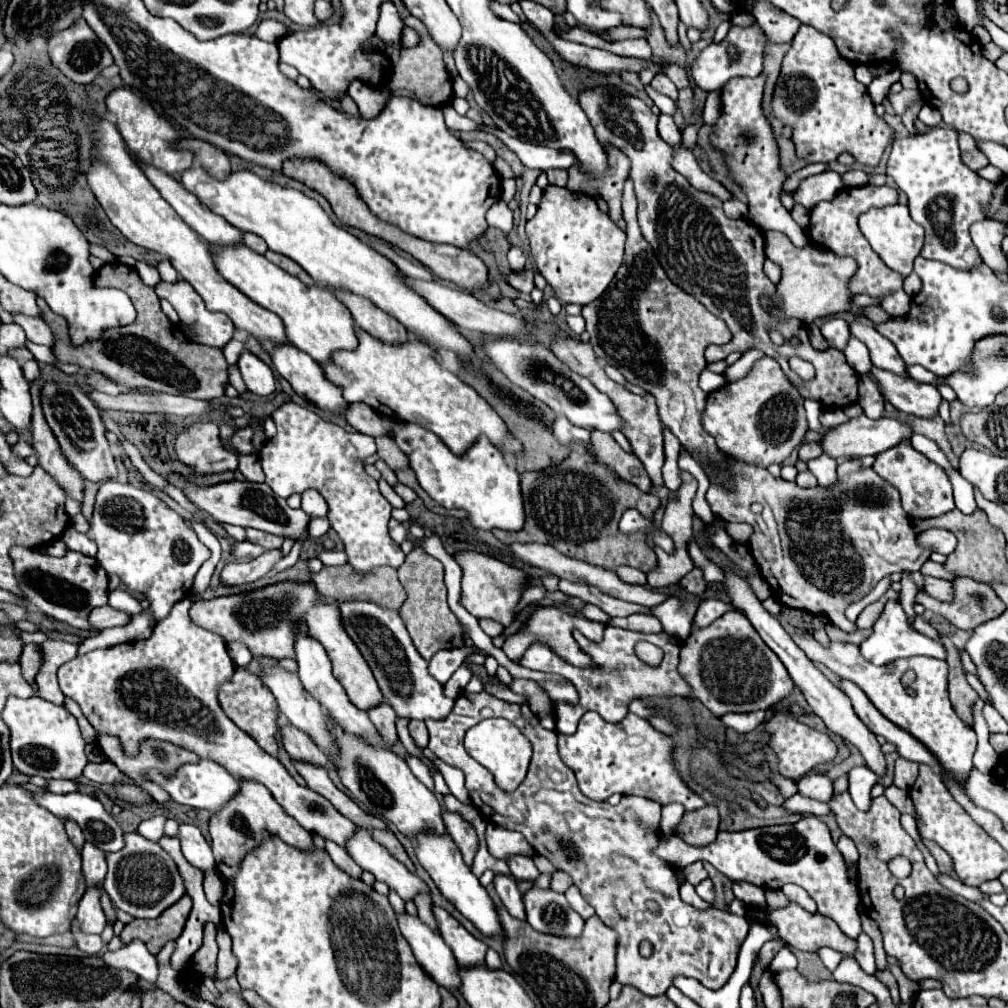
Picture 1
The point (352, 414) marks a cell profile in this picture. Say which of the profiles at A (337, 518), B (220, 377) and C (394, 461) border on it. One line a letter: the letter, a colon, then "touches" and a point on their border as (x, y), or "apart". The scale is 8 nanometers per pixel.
A: touches (365, 433)
B: apart
C: touches (383, 435)

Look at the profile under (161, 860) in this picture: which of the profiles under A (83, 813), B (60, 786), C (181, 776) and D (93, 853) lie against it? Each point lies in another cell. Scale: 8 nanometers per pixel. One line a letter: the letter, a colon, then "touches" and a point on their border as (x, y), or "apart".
A: touches (118, 850)
B: apart
C: apart
D: touches (106, 870)

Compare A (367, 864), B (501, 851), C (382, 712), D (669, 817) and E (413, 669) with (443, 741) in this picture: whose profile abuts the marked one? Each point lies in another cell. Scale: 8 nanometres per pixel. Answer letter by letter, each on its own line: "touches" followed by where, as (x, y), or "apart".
A: apart
B: touches (517, 832)
C: apart
D: touches (660, 820)
E: touches (441, 718)

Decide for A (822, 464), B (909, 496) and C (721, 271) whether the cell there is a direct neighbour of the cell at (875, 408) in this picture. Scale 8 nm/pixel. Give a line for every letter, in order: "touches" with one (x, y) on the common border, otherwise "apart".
A: apart
B: apart
C: touches (858, 388)

